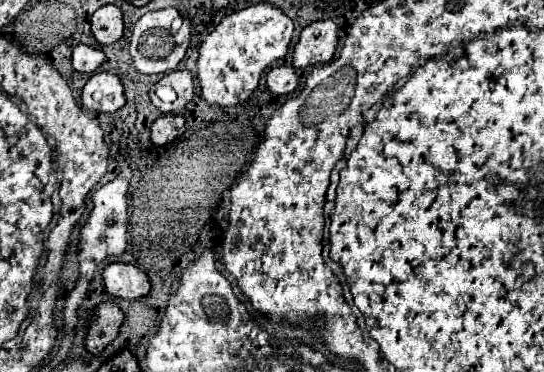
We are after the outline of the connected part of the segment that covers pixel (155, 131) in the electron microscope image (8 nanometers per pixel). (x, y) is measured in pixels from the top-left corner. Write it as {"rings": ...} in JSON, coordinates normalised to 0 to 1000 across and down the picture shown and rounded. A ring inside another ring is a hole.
{"rings":[[[296,312],[278,333],[278,382],[285,392],[300,392],[318,382],[336,355],[340,355],[336,312]]]}

